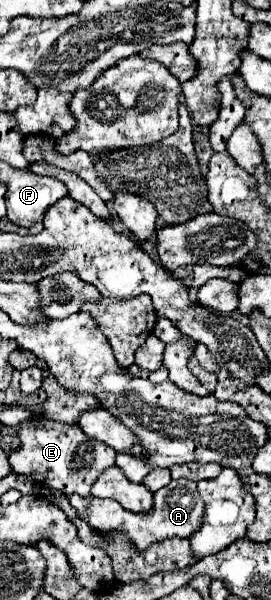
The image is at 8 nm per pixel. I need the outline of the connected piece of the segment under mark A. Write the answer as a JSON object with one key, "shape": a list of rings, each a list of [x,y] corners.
{"shape":[[[172,479],[166,487],[154,493],[154,509],[152,515],[132,515],[132,511],[126,511],[112,499],[96,499],[96,497],[80,497],[72,495],[70,505],[76,509],[78,517],[84,519],[90,529],[106,535],[110,531],[122,531],[126,537],[132,541],[134,549],[144,551],[152,543],[170,539],[170,537],[180,537],[180,539],[190,539],[200,527],[202,527],[202,515],[204,515],[204,501],[198,495],[196,483],[190,479]]]}

